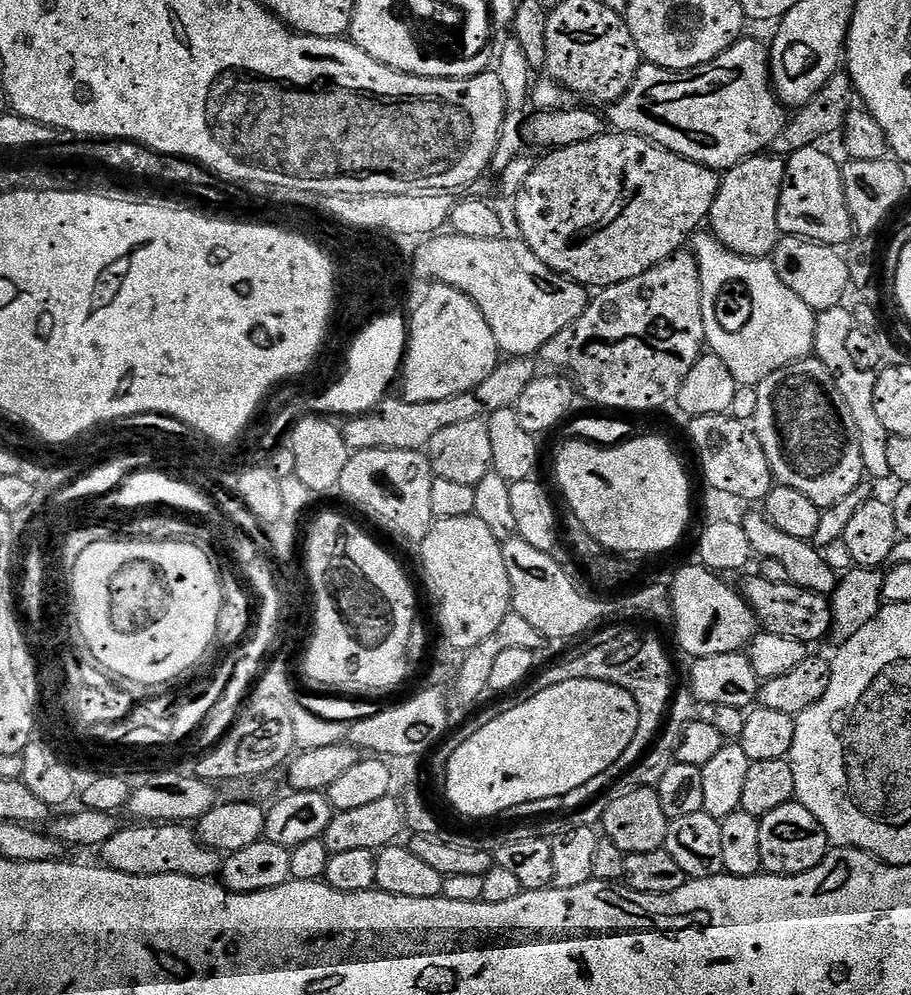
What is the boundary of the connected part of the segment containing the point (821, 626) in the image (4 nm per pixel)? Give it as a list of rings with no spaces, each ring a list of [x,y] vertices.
[[[759,574],[748,577],[740,589],[744,593],[744,599],[755,610],[757,623],[763,631],[778,634],[779,637],[794,638],[806,645],[814,644],[831,633],[834,613],[827,597],[808,591],[791,581],[772,583]]]

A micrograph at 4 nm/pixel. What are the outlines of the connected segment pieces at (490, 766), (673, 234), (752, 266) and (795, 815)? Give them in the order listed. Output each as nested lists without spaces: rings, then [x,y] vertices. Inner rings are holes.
[[[597,680],[562,682],[558,686],[550,686],[550,690],[524,698],[513,708],[505,707],[494,722],[476,728],[473,736],[466,737],[460,745],[457,743],[448,767],[442,773],[444,792],[453,810],[472,820],[488,820],[511,808],[536,804],[539,800],[556,800],[586,787],[603,772],[611,773],[618,758],[629,751],[637,730],[638,706],[631,694],[622,690],[622,686]]]
[[[605,132],[598,138],[591,139],[590,142],[575,143],[574,146],[555,149],[544,156],[546,157],[533,165],[532,172],[524,180],[522,188],[515,197],[517,200],[514,210],[521,232],[519,235],[524,243],[530,246],[530,250],[533,250],[534,254],[546,263],[546,266],[550,266],[556,273],[575,281],[577,284],[583,284],[586,288],[594,286],[593,289],[596,290],[608,288],[610,285],[616,285],[628,278],[637,277],[638,274],[652,269],[654,265],[668,260],[673,253],[685,245],[683,243],[686,238],[688,240],[700,228],[698,226],[702,220],[705,221],[711,215],[714,198],[717,197],[720,189],[721,177],[717,171],[694,163],[693,160],[684,159],[668,148],[653,144],[650,140],[628,133]]]
[[[710,232],[697,233],[692,240],[693,253],[699,262],[699,280],[703,306],[704,338],[707,347],[721,356],[740,386],[759,386],[770,374],[796,360],[813,355],[816,347],[816,318],[812,311],[782,278],[778,278],[776,265],[771,259],[750,259],[734,254],[724,247]]]
[[[798,802],[778,806],[778,810],[770,810],[770,814],[759,817],[758,847],[762,850],[761,869],[770,876],[797,876],[803,872],[814,870],[828,857],[830,845],[826,830]]]

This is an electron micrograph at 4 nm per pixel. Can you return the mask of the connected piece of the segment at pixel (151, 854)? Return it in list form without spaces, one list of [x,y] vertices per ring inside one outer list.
[[[136,822],[133,828],[120,827],[114,838],[106,838],[98,855],[107,867],[131,876],[189,876],[195,880],[212,880],[219,877],[222,867],[221,853],[201,842],[184,822]]]

